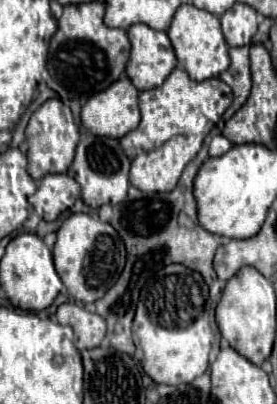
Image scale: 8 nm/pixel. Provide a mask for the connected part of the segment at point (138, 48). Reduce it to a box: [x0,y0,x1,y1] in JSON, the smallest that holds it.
[127,24,177,90]

